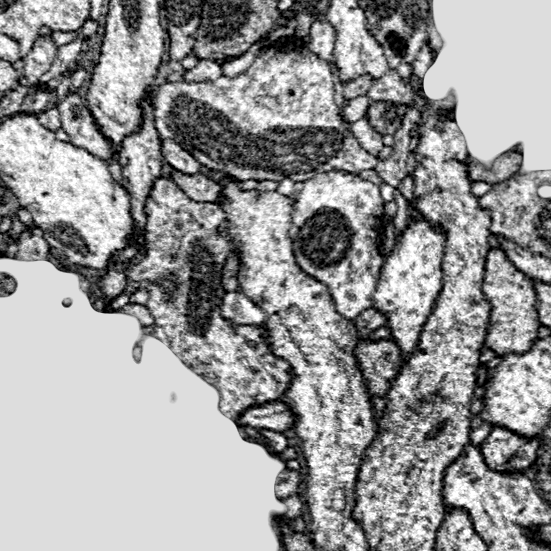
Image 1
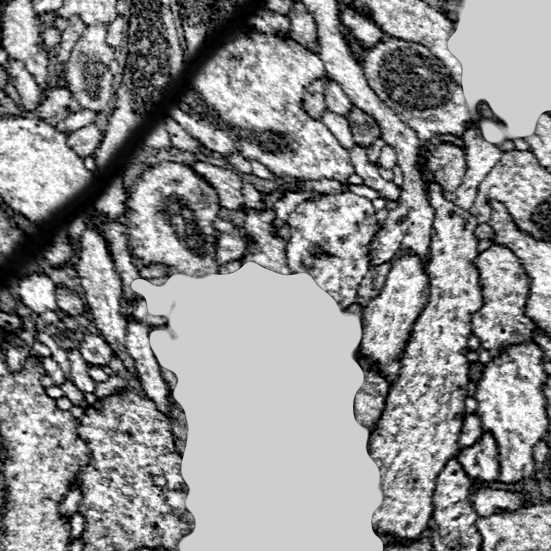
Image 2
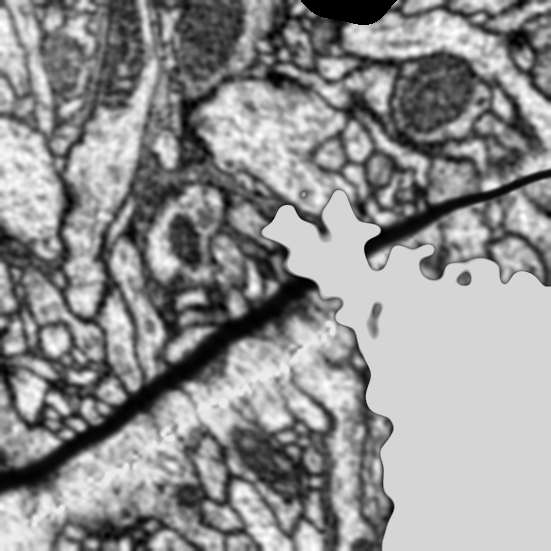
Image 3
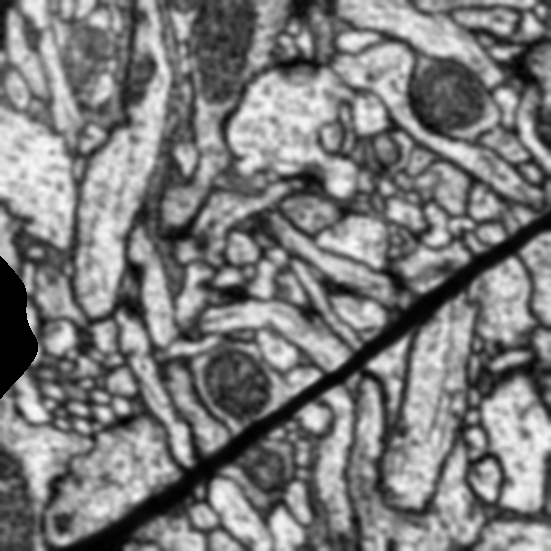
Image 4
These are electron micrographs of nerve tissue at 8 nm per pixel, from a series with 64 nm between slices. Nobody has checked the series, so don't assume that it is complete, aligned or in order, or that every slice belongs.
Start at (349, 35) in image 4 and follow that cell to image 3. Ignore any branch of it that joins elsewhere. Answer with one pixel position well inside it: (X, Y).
(329, 69)

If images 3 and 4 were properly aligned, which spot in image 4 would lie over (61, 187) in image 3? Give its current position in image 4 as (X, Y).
(80, 181)

